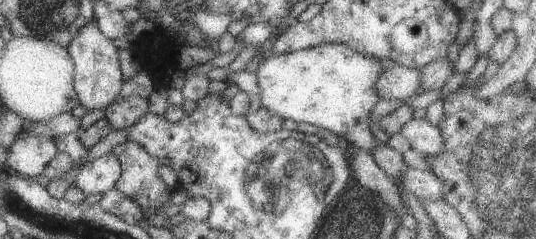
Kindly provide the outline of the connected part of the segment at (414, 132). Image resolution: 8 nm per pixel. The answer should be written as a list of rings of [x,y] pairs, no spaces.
[[[426,118],[409,119],[399,132],[409,139],[412,148],[425,156],[438,155],[442,151],[442,134]]]

